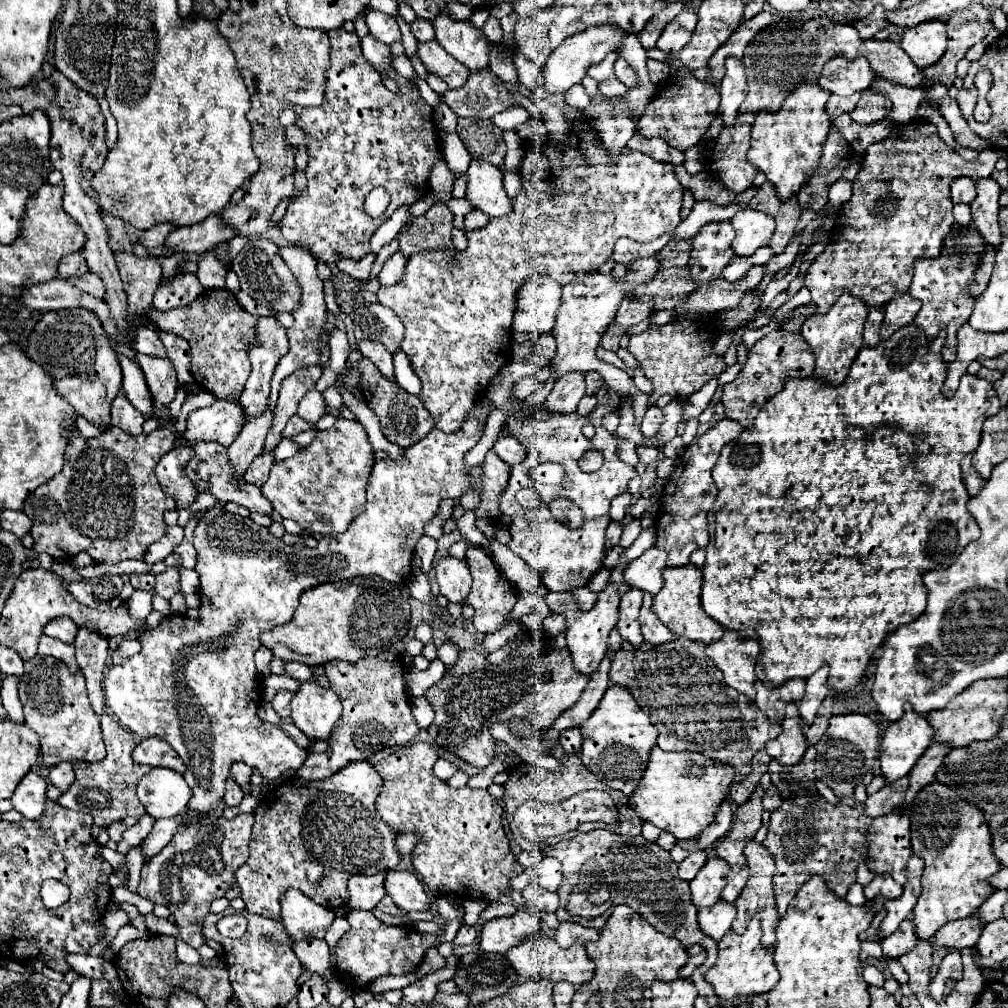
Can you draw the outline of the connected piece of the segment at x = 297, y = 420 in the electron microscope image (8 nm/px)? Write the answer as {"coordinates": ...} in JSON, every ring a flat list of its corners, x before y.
{"coordinates":[[292,416,292,418,290,418,290,422,288,422,288,424,286,424,286,428,284,428,284,436,294,436,294,434,300,434,300,432,310,430,310,428,312,428,312,424,310,424,310,422,302,420,300,416]]}

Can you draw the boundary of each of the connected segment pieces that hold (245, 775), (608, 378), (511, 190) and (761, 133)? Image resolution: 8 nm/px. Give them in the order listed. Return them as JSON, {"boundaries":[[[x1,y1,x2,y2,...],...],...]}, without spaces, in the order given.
{"boundaries":[[[234,762,232,766,232,778,242,786,242,784,248,784,250,782,250,776,252,776,252,768,244,762]],[[638,258,630,264,626,276,618,282,612,278,612,274,586,274,580,276,576,280,572,280,570,284,562,286,562,304,560,310,556,312,556,326,554,326,554,338,558,344,556,356,552,358,550,366,552,366,552,378,560,380,564,374,568,372,590,372,596,370,600,372,600,376,604,378,604,382,620,396,634,396,636,394,636,386,632,382,632,378,626,372,618,372,614,366,600,362,596,358,596,346,602,338,602,332,606,328,608,322,612,322,616,308,620,306,620,302,624,298,632,296,632,290,638,284,648,282,650,278,654,278,654,274,658,272,658,258]],[[502,166,502,176,504,176,504,188,506,188,506,194,518,194,518,192,522,190,522,182,520,182,518,172,506,170,506,168]],[[802,84,798,90,788,94,778,112,758,112,752,124,752,146,748,150,748,160,776,188,776,196,782,202,796,196,818,168,822,146,832,124,824,108,828,98,828,92,818,84]]]}

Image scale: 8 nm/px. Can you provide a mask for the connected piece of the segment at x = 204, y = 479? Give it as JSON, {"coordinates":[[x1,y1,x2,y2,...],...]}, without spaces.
{"coordinates":[[200,442,196,446,192,446,194,452,196,452,196,458,192,458,188,464,186,464,186,474,188,478,196,484,196,488,200,492,210,492,218,498,218,502,236,502,236,504,242,504,246,506,250,512,260,512,260,514,266,514,270,516,272,514,272,504,260,494,260,488,256,486,250,486,246,484,244,480,236,482,234,476,232,476,232,466,228,464,228,456,226,456,226,448,216,444,216,442]]}

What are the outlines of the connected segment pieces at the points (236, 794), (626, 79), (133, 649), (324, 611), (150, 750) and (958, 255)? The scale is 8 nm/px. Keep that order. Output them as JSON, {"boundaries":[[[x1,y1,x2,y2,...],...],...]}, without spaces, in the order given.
{"boundaries":[[[228,778,226,794,224,794,224,802,226,802,228,806,236,806,236,804,240,804,240,802,242,802,242,798,244,798,242,788,240,788,240,786,236,786,236,782,232,782,232,778]],[[618,56,616,64,614,64,614,72,616,72,616,78,618,78,620,82,624,82,628,88,636,86,636,82,638,82,636,72,628,66,628,62,624,62,624,58,622,58,622,56]],[[122,640,120,646,112,652,112,660,114,660,114,664,120,664,120,662,128,660,130,656,138,654,140,648,142,648,142,646,140,646,138,640]],[[376,576,324,582,308,588,300,596,300,606,292,622,266,630,260,634,260,642,284,662,302,662,310,666,320,666,330,660,358,662,366,656,378,656,400,642,410,628,410,602,400,590,400,584,384,582]],[[144,738,132,752,132,758,138,764,148,764,152,768,160,766,160,768,170,768,176,770,180,774,186,772,184,762,180,760,180,756,172,750,172,746,162,740,162,738]],[[960,226,954,228,962,234,948,236,944,240,944,248,938,258,914,262,914,278,910,286,910,296,922,302,922,310,914,318,914,324,926,334,926,338,934,340,940,328,946,326,946,342,942,346,944,362,952,362,956,358,956,332,962,324,968,322,974,310,974,298,968,294,968,288,974,282,974,272,980,254,984,252,984,244,980,242,982,236,976,236,976,232,964,232,964,228]]]}

